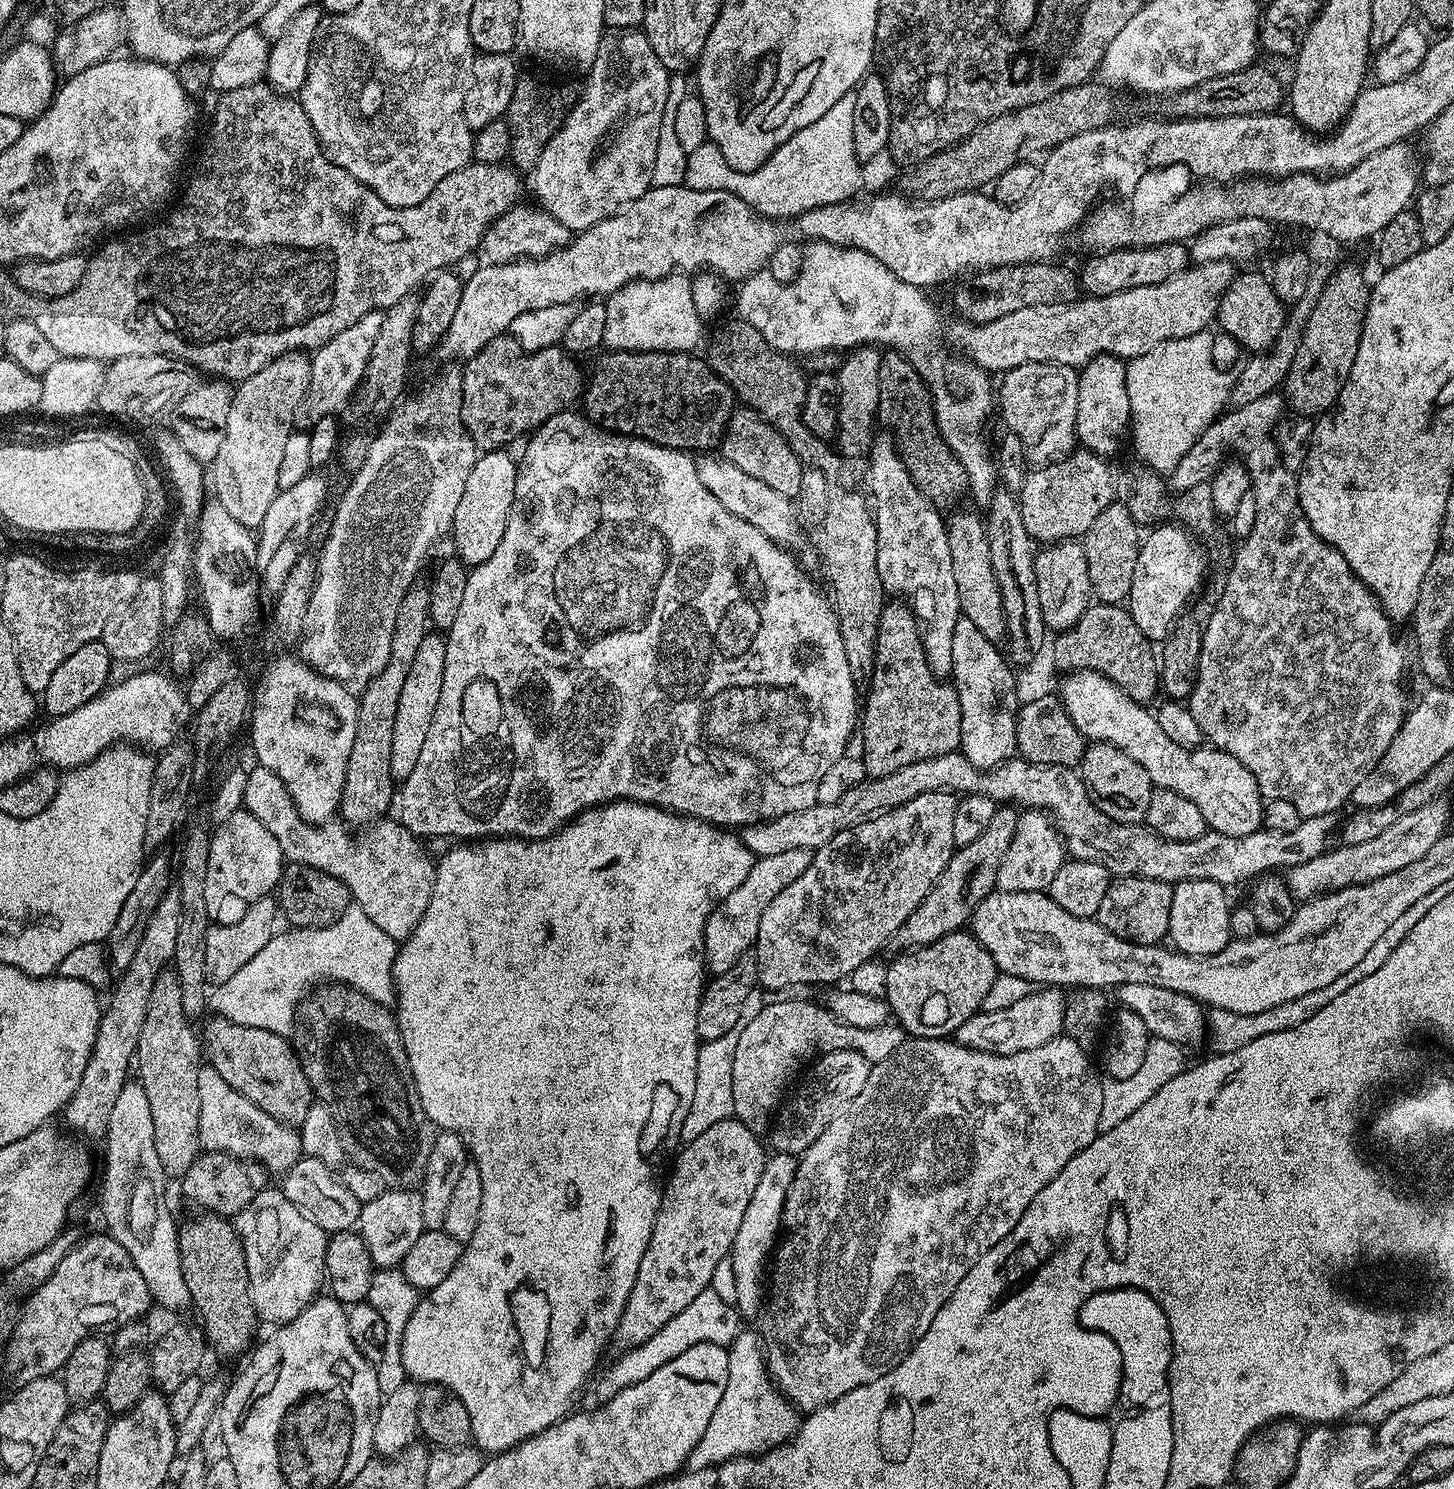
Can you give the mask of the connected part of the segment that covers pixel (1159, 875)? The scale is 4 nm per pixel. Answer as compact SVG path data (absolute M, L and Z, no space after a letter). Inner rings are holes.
M957 750L950 754L938 754L938 758L926 758L922 762L910 762L910 766L902 766L902 770L894 770L894 774L885 776L873 776L865 778L858 786L850 786L838 802L830 804L811 804L806 810L798 810L794 814L779 816L773 820L766 820L762 824L750 824L743 829L742 839L753 857L769 856L770 854L782 854L791 848L818 849L826 846L834 834L842 834L842 830L852 828L864 820L873 820L884 812L894 810L910 798L918 798L923 792L951 792L953 794L971 794L974 796L985 796L995 800L1000 806L1019 806L1024 810L1043 810L1050 817L1059 837L1064 841L1067 855L1073 860L1085 860L1086 862L1098 862L1098 866L1106 866L1106 870L1113 877L1141 876L1151 880L1209 880L1218 882L1225 886L1236 884L1239 880L1248 880L1261 877L1263 874L1271 873L1274 868L1289 870L1300 863L1310 862L1325 853L1329 847L1328 835L1336 824L1337 817L1310 816L1304 818L1296 830L1285 833L1261 830L1246 836L1227 836L1221 832L1208 830L1196 840L1174 841L1166 840L1157 836L1155 832L1135 824L1123 824L1114 818L1110 818L1092 800L1088 788L1084 785L1079 775L1071 767L1063 764L1034 764L1023 758L1009 758L996 768L979 768L974 766L965 758L963 752Z

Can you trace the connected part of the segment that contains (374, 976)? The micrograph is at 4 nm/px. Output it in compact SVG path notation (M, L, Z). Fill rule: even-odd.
M350 906L334 923L326 928L315 929L308 940L308 948L312 951L312 960L320 964L320 972L332 982L347 984L357 988L374 1002L385 1006L394 1000L392 987L392 963L396 957L397 941L389 938L386 930L374 924L361 908Z

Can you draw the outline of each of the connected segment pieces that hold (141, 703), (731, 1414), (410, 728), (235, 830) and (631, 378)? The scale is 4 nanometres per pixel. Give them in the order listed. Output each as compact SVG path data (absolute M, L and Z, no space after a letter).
M142 672L122 684L114 684L78 710L51 721L52 725L44 732L44 760L48 763L45 765L67 770L88 764L115 745L119 736L140 746L154 746L157 750L168 748L177 739L176 731L188 716L188 700L170 677L160 672Z
M742 1330L732 1343L727 1345L727 1350L730 1370L726 1374L726 1391L722 1393L722 1402L718 1402L718 1410L714 1410L714 1418L710 1418L710 1426L706 1426L706 1434L702 1434L700 1445L695 1450L697 1457L713 1456L713 1461L716 1462L723 1462L741 1454L759 1453L765 1446L775 1446L791 1437L794 1432L793 1409L778 1391L766 1367L766 1348L761 1337L759 1340L754 1333Z
M425 634L422 644L418 646L418 654L414 654L414 662L410 662L406 682L402 685L402 694L398 698L398 710L394 713L394 736L390 741L390 770L393 781L403 782L410 770L414 770L418 754L422 754L422 742L426 742L428 727L440 697L447 645L447 639L441 635Z
M238 811L230 814L226 822L222 822L211 833L210 862L206 866L206 910L208 919L220 922L225 919L220 907L231 900L237 900L240 906L247 906L269 895L279 885L284 875L286 861L278 846L278 838L266 830L254 814Z
M617 351L613 356L616 357L608 364L609 370L613 372L613 376L604 384L604 388L608 392L589 392L588 390L585 391L582 396L582 403L584 402L585 408L583 411L587 413L589 417L600 416L601 421L599 420L599 423L603 425L607 431L622 436L635 436L645 440L651 440L653 444L662 444L665 448L678 448L681 450L691 450L690 448L700 448L696 450L712 450L715 449L712 448L715 444L717 447L717 445L723 441L724 433L728 431L728 423L732 421L732 414L737 411L738 397L736 393L733 392L731 386L712 369L707 359L700 357L699 360L696 354L689 354L686 352L638 352L633 354L631 352Z

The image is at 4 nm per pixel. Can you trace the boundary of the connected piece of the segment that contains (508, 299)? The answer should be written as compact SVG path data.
M658 186L651 187L646 194L642 194L634 202L630 202L625 208L619 208L614 215L606 218L602 222L598 222L594 226L590 226L584 232L575 233L574 239L565 244L562 248L555 248L554 251L546 256L539 258L521 258L519 260L511 260L505 264L485 263L485 268L480 268L473 274L469 280L463 281L464 289L462 290L462 302L458 302L458 314L454 314L454 322L450 324L450 330L444 335L444 339L438 345L438 352L444 356L465 356L471 358L476 355L480 349L485 348L495 336L505 335L511 329L514 318L518 318L518 314L526 314L526 310L542 310L542 306L554 306L555 304L576 304L583 296L586 298L604 298L609 294L616 292L619 288L626 286L632 280L648 280L659 279L661 276L667 275L673 271L672 268L677 264L677 269L688 270L684 268L696 268L692 270L708 269L713 273L719 274L725 281L735 282L743 281L752 275L761 267L760 264L769 259L774 251L774 243L772 244L772 236L764 229L763 215L757 214L749 205L743 202L737 202L732 198L701 198L702 194L698 190L687 186Z

